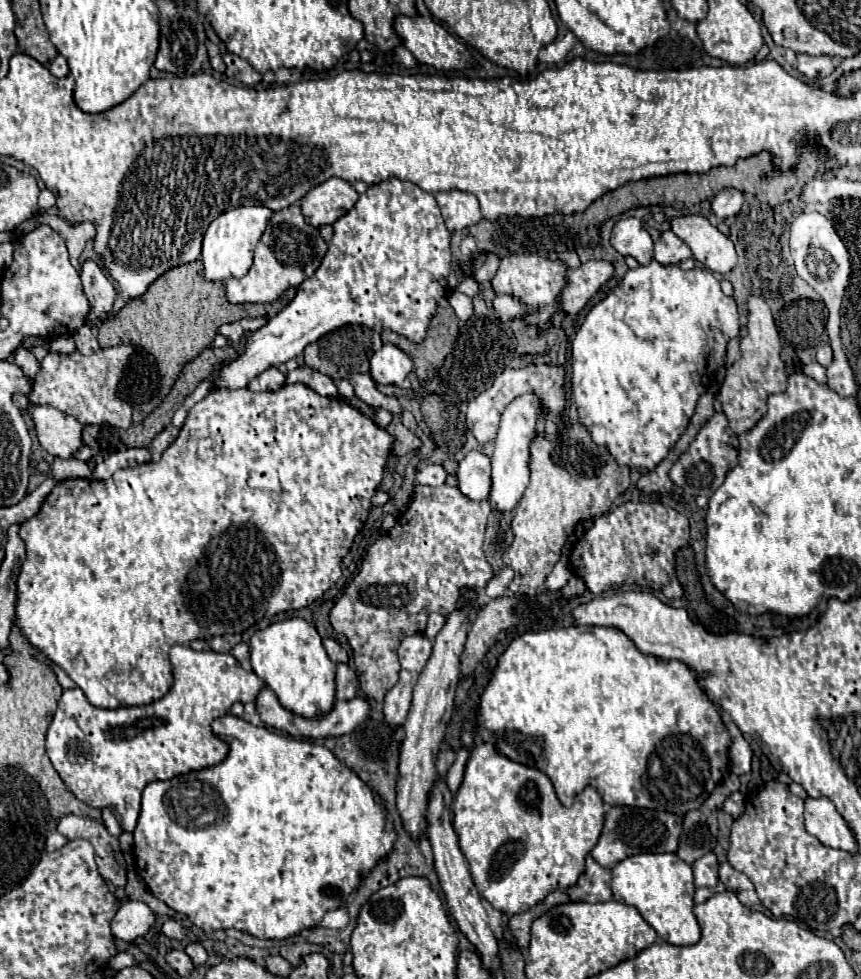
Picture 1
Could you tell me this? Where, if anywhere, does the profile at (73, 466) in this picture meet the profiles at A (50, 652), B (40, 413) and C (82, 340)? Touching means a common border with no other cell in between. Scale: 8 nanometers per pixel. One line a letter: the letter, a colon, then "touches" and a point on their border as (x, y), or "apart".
A: touches (74, 478)
B: touches (64, 458)
C: apart

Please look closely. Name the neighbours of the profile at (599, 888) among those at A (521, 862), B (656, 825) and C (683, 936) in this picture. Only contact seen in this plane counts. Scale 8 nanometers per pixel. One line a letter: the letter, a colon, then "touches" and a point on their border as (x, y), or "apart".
A: touches (580, 875)
B: touches (598, 862)
C: touches (610, 884)

